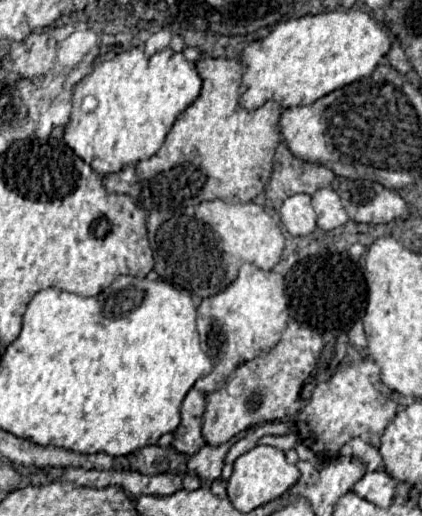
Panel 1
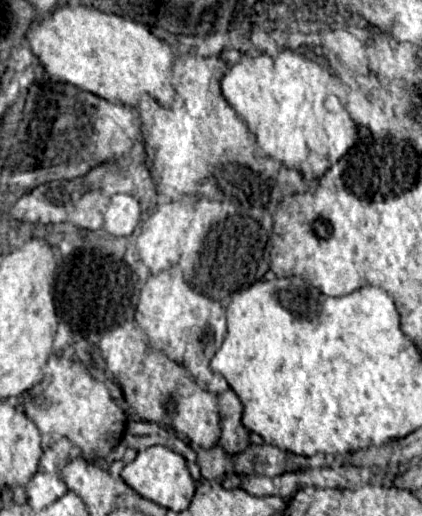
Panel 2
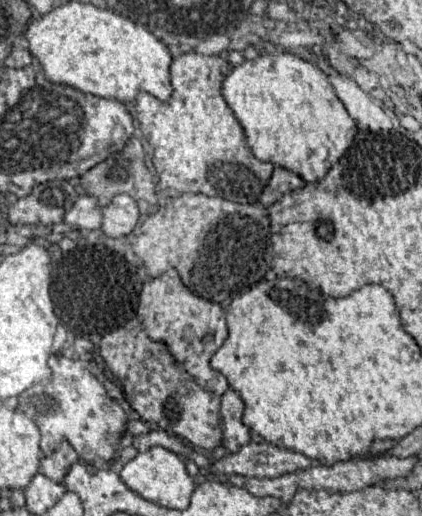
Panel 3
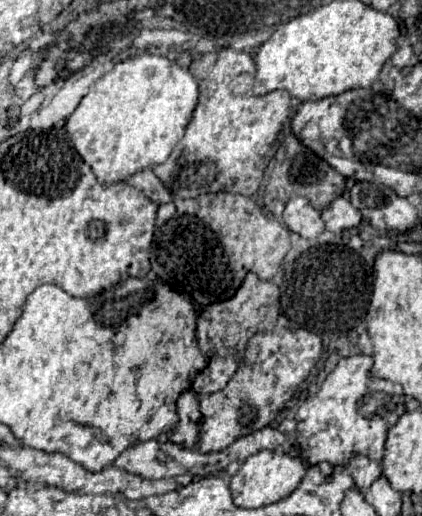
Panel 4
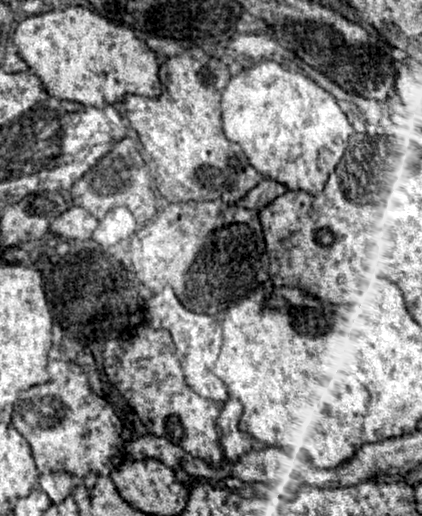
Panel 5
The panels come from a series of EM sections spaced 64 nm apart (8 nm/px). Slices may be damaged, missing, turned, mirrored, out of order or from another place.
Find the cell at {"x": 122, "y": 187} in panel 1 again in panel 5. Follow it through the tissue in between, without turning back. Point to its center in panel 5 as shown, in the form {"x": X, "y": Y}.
{"x": 264, "y": 193}

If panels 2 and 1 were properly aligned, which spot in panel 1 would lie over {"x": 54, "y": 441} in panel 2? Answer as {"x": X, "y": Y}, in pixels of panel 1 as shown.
{"x": 367, "y": 441}

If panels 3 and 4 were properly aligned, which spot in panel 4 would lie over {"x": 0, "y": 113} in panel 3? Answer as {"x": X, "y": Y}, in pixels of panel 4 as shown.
{"x": 421, "y": 113}

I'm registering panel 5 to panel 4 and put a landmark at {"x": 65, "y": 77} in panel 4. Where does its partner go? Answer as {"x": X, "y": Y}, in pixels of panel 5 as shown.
{"x": 353, "y": 84}

